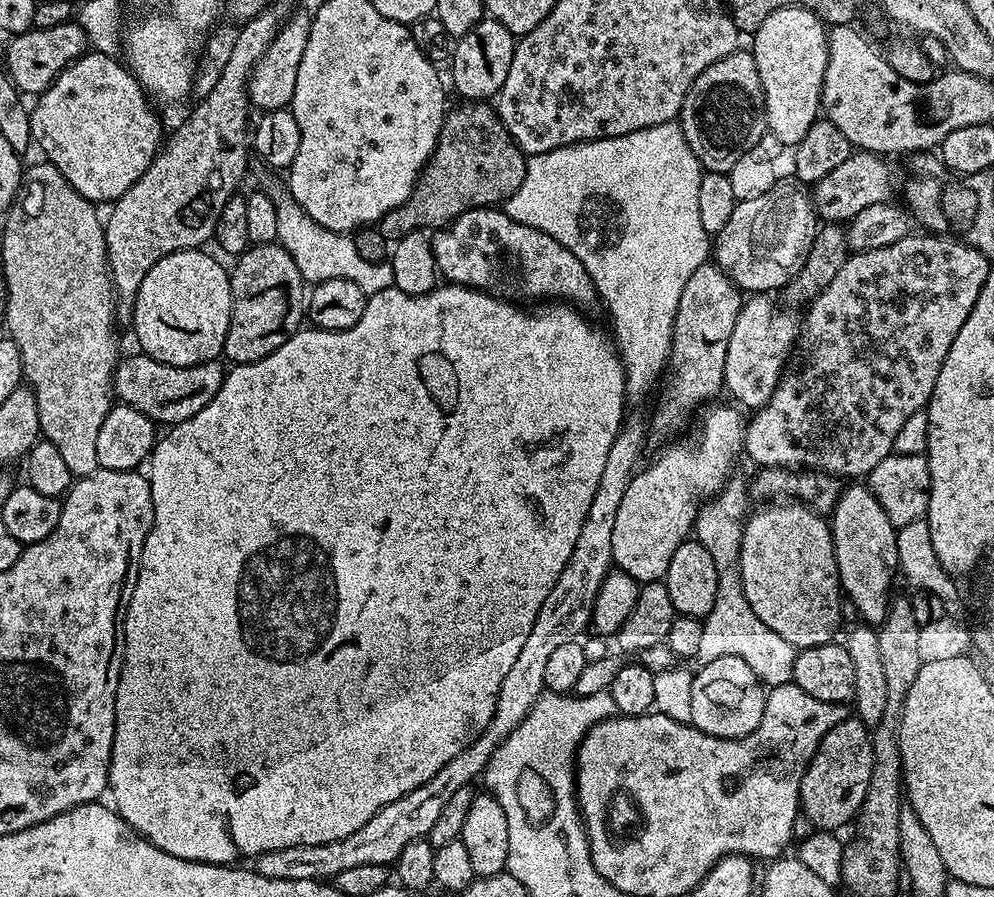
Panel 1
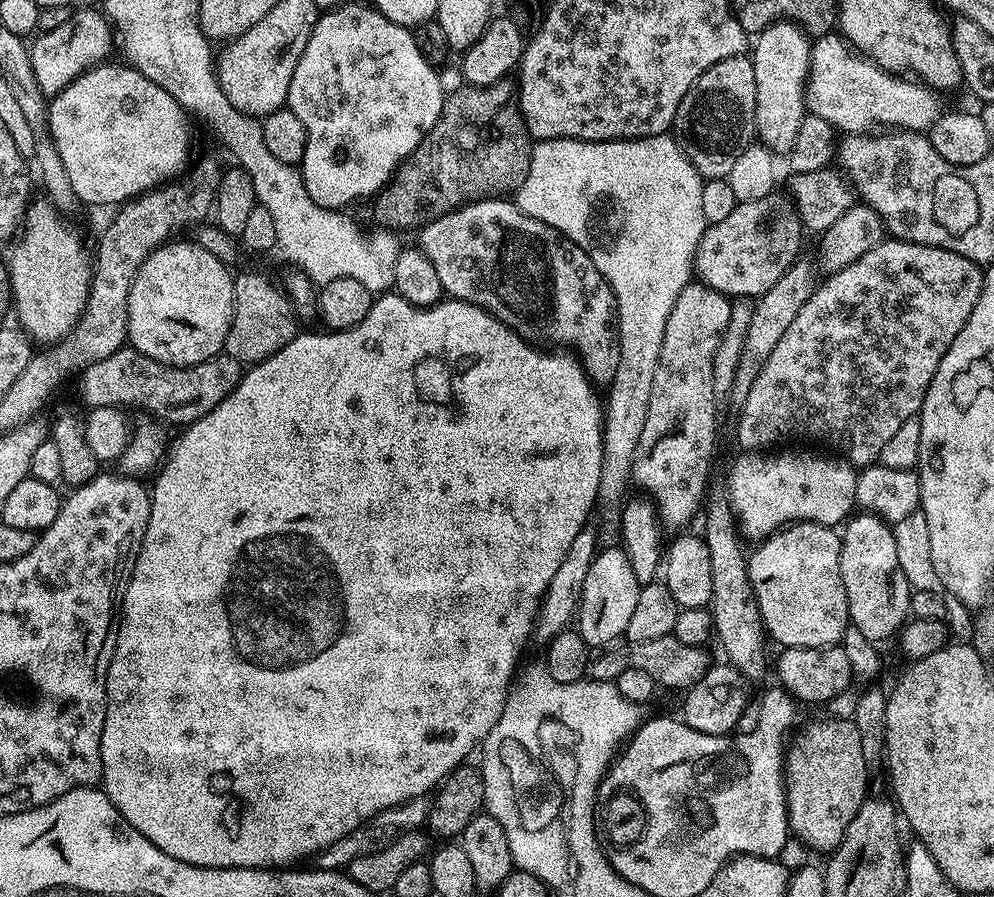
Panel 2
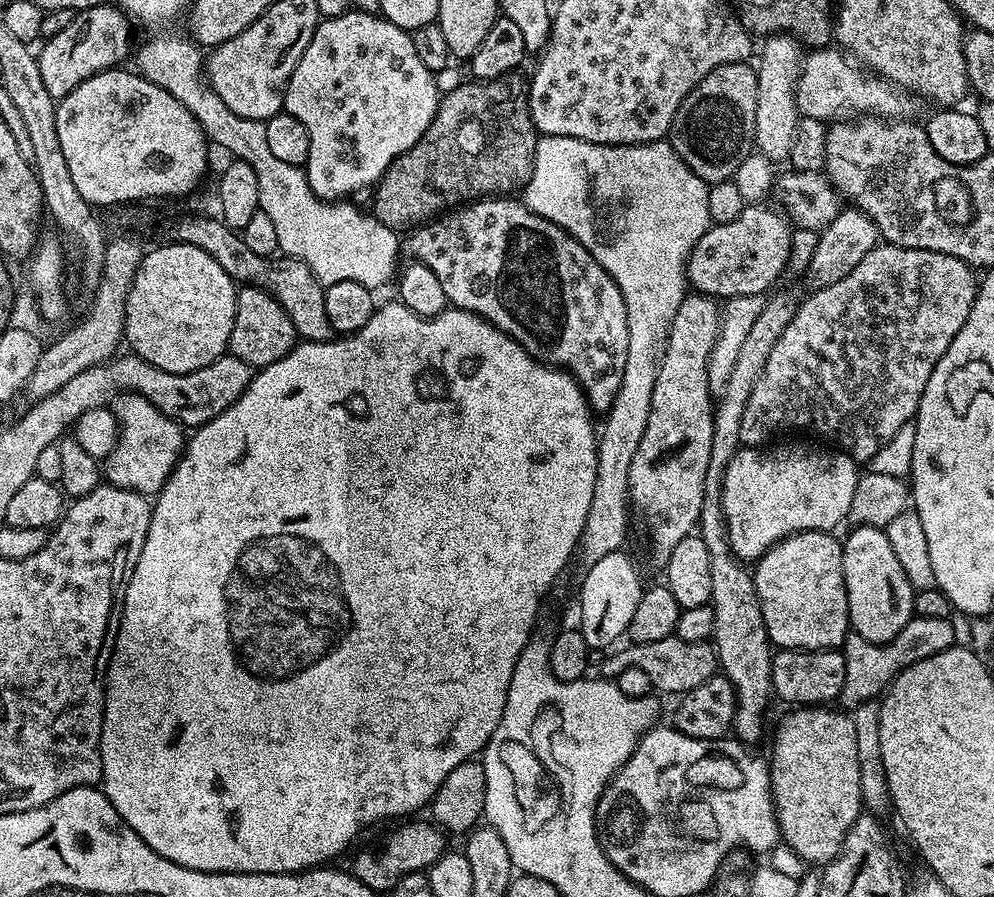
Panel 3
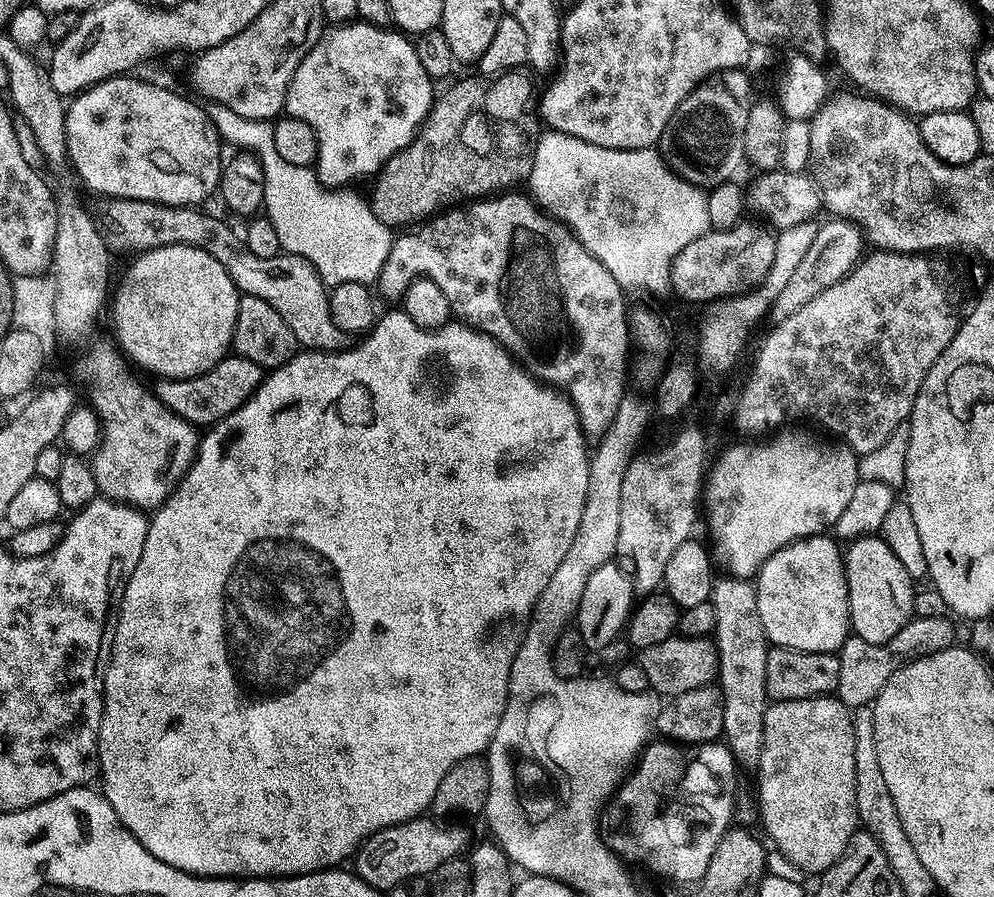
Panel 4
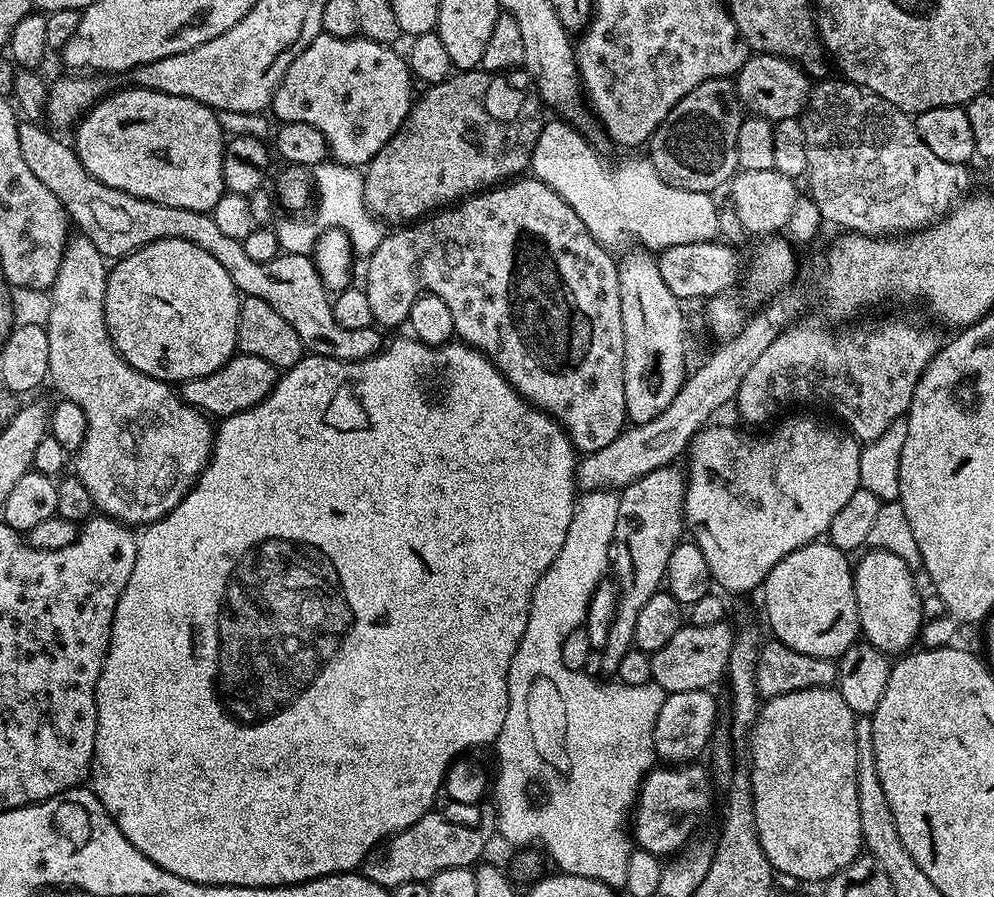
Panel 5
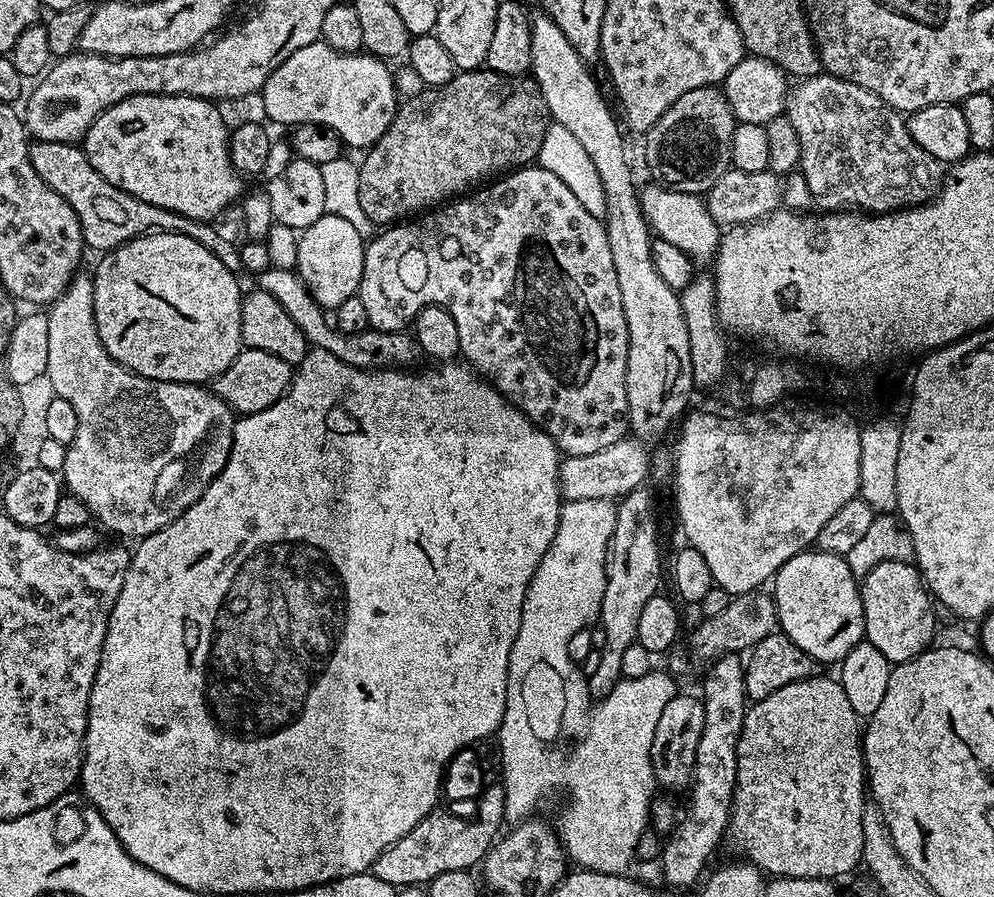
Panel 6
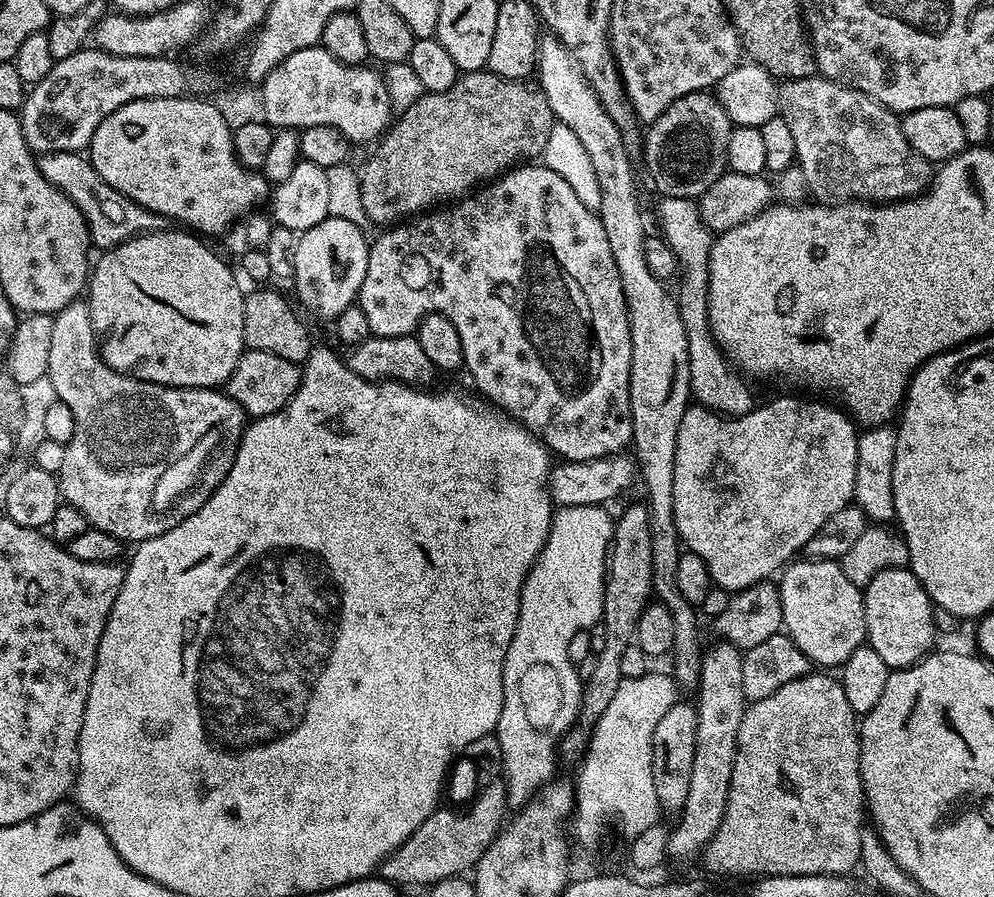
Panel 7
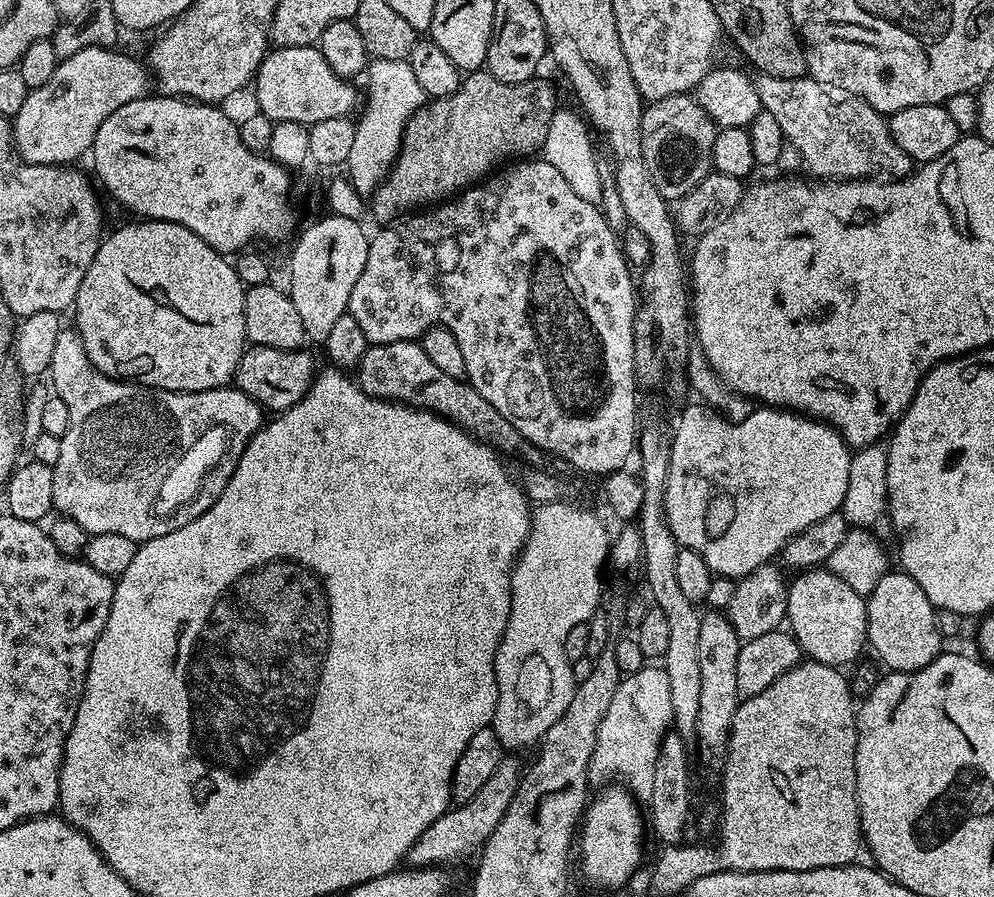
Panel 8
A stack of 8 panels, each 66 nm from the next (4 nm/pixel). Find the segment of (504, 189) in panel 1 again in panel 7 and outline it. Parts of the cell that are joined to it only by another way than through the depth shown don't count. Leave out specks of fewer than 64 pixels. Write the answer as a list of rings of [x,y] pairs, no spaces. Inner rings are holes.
[[[487,70],[465,72],[450,90],[424,92],[409,108],[403,109],[379,137],[377,148],[364,168],[359,169],[362,206],[369,221],[373,225],[395,225],[425,210],[455,201],[475,189],[478,182],[491,181],[521,162],[543,157],[554,117],[544,93],[530,85],[523,80],[507,80]]]

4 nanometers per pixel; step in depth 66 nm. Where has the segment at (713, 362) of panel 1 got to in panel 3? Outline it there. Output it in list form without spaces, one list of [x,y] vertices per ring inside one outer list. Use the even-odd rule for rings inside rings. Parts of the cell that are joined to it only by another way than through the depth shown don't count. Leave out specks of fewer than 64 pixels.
[[[688,294],[672,315],[668,343],[662,349],[656,370],[646,434],[642,434],[642,442],[634,450],[634,462],[630,462],[628,498],[648,527],[652,564],[660,569],[667,565],[674,546],[693,535],[700,523],[715,428],[707,359],[720,329],[721,309],[711,296]]]

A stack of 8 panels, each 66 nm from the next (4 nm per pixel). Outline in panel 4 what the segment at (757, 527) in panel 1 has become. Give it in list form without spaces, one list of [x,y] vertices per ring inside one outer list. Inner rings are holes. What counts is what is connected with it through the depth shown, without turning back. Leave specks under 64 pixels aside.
[[[828,534],[808,536],[804,540],[795,540],[793,544],[787,544],[760,567],[754,577],[754,583],[758,594],[758,615],[762,618],[762,626],[768,635],[769,645],[803,652],[839,653],[844,640],[850,635],[848,583],[842,548],[839,546],[841,547]]]

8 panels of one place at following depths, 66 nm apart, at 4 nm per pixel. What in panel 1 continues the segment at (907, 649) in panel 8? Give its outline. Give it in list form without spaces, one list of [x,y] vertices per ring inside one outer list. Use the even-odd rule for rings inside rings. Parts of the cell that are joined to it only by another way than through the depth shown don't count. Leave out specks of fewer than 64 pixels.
[[[852,482],[849,488],[845,487],[840,493],[840,497],[836,499],[836,506],[832,509],[830,513],[830,527],[832,529],[832,541],[834,542],[834,554],[836,555],[836,565],[838,566],[838,574],[840,575],[840,586],[843,592],[843,595],[846,597],[847,603],[848,600],[850,603],[856,607],[856,612],[861,616],[863,623],[868,626],[879,626],[882,621],[886,618],[888,613],[888,607],[892,605],[894,599],[894,591],[892,592],[892,570],[894,574],[893,565],[897,563],[897,554],[896,554],[896,533],[897,529],[892,527],[890,518],[886,518],[886,510],[882,510],[882,506],[878,506],[878,498],[874,498],[874,494],[871,492],[868,487],[860,482]]]

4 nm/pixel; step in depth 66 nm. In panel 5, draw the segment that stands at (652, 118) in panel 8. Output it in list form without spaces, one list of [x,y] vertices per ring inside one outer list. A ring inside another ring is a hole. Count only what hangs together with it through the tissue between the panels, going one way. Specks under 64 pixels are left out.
[[[719,76],[713,80],[702,82],[702,86],[694,86],[670,114],[658,126],[646,145],[647,159],[651,160],[654,170],[667,184],[678,186],[682,190],[695,192],[715,193],[715,188],[720,188],[729,183],[738,171],[738,130],[746,119],[745,109],[740,103],[740,95],[736,92],[736,85],[727,76]]]

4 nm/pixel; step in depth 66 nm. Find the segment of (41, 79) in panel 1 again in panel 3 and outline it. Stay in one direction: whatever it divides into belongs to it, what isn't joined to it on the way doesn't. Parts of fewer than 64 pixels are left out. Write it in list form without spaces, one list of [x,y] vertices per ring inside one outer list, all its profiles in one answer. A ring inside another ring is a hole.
[[[101,2],[96,8],[77,11],[74,22],[70,22],[66,30],[47,37],[39,45],[42,82],[46,82],[46,90],[50,90],[53,100],[58,102],[63,96],[70,94],[70,90],[86,82],[86,78],[125,63],[123,60],[128,56],[128,43],[132,40],[128,24],[130,25],[129,17],[119,7],[111,8],[108,2]]]

